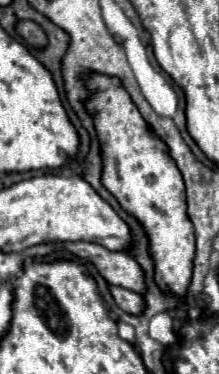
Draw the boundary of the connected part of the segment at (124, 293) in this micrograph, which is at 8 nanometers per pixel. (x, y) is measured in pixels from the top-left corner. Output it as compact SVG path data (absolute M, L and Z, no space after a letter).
M111 286L111 294L117 302L117 306L129 314L143 314L145 312L145 298L137 292L131 292L131 290L125 290L125 288L119 288L119 286Z

